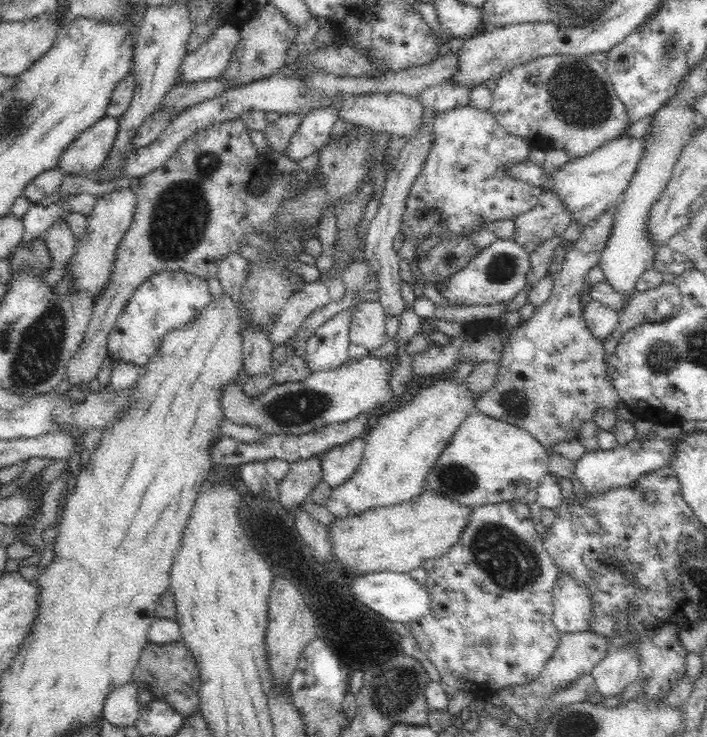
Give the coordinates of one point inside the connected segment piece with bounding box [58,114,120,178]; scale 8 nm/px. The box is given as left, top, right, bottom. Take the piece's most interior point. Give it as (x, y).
(87, 153)

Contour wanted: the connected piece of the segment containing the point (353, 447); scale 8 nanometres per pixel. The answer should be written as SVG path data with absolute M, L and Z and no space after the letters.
M360 436L317 455L322 481L332 490L348 481L348 478L357 472L362 462L364 447L364 436Z

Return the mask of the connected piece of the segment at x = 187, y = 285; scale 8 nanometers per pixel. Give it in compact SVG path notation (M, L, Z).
M162 270L158 274L152 274L130 296L114 327L111 328L107 337L109 356L112 360L119 359L146 367L149 362L155 360L162 341L170 332L190 326L212 304L213 297L209 293L212 287L209 280L183 272Z

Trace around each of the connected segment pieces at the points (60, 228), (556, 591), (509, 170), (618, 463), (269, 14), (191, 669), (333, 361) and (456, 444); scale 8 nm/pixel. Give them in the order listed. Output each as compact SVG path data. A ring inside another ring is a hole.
M60 219L48 227L44 243L54 265L68 264L76 254L77 242L64 220Z
M559 569L552 591L552 625L560 634L588 632L591 628L594 601L586 583Z
M626 134L622 138L602 144L584 156L573 158L549 173L544 170L543 163L536 163L529 158L522 162L507 162L503 166L503 172L518 182L535 186L543 191L551 190L568 209L571 222L577 222L581 230L586 230L596 222L600 214L604 214L608 208L612 208L621 200L636 170L642 150L644 150L644 138L636 140Z
M657 437L654 440L646 440L646 442L632 440L624 448L616 446L614 450L608 450L608 452L599 449L598 451L584 453L584 456L574 462L575 475L578 482L584 487L584 492L587 496L606 494L615 489L630 487L646 472L666 465L672 453L673 442L667 438L660 439Z
M270 2L266 4L250 21L242 26L242 38L238 48L230 58L230 66L220 77L230 86L245 85L276 74L279 68L288 60L286 52L293 44L297 31L293 30L282 14ZM254 17L258 17L254 19Z
M182 640L172 644L147 643L132 674L132 681L152 691L154 698L164 699L180 714L190 715L200 704L200 669L194 655Z
M362 301L333 315L308 338L301 358L306 362L310 375L336 369L349 360L350 324L360 304Z
M476 410L464 420L444 447L442 454L437 456L436 462L426 476L425 492L441 494L460 506L472 508L511 501L516 498L524 504L531 504L537 498L536 488L538 488L540 480L549 472L549 453L525 430L508 425L506 422L496 421Z

